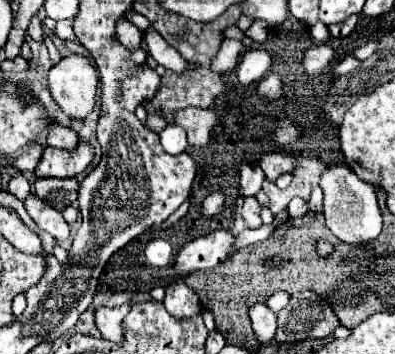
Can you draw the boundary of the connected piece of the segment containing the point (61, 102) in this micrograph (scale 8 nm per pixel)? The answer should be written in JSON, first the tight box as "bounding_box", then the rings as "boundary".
{"bounding_box":[48,54,98,120],"boundary":[[[68,54],[48,70],[48,88],[62,112],[74,120],[84,120],[96,104],[98,72],[86,56]]]}

